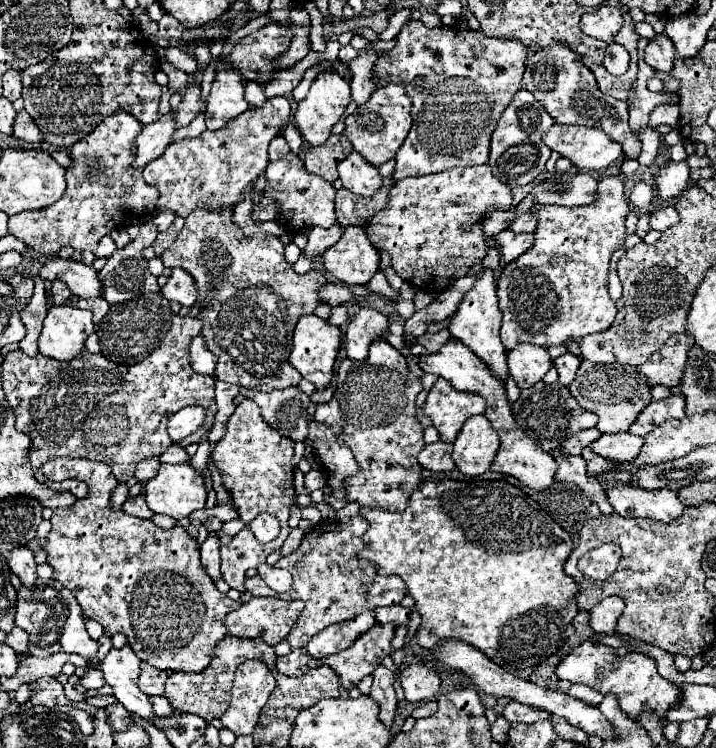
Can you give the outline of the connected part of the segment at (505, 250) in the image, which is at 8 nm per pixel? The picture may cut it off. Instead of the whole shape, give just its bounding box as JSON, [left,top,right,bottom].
[497,228,535,266]

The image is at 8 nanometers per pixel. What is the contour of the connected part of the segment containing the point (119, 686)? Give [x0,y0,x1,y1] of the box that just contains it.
[101,646,155,724]

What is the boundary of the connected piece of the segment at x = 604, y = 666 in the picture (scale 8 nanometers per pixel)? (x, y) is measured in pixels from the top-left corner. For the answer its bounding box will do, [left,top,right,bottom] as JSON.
[557,642,681,720]

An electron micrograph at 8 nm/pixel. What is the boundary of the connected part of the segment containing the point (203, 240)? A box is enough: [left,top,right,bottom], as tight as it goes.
[161,206,325,392]

